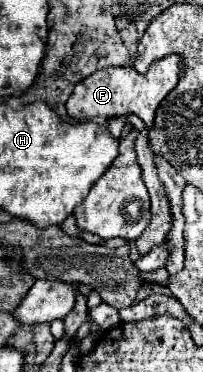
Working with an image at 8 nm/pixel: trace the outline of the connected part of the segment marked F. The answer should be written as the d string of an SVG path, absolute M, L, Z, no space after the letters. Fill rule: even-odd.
M168 55L168 57L152 63L152 67L144 75L140 75L132 67L102 69L94 75L86 77L84 81L80 81L74 87L74 91L66 103L68 115L78 121L90 119L90 117L110 119L110 117L136 115L144 121L146 127L150 127L160 101L174 89L176 81L178 81L178 73L180 73L180 57L178 55Z

